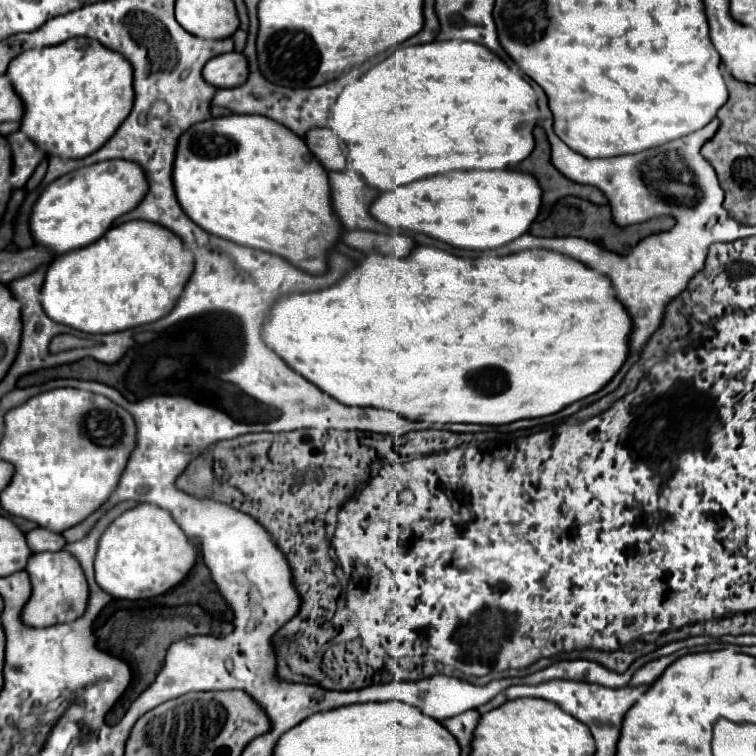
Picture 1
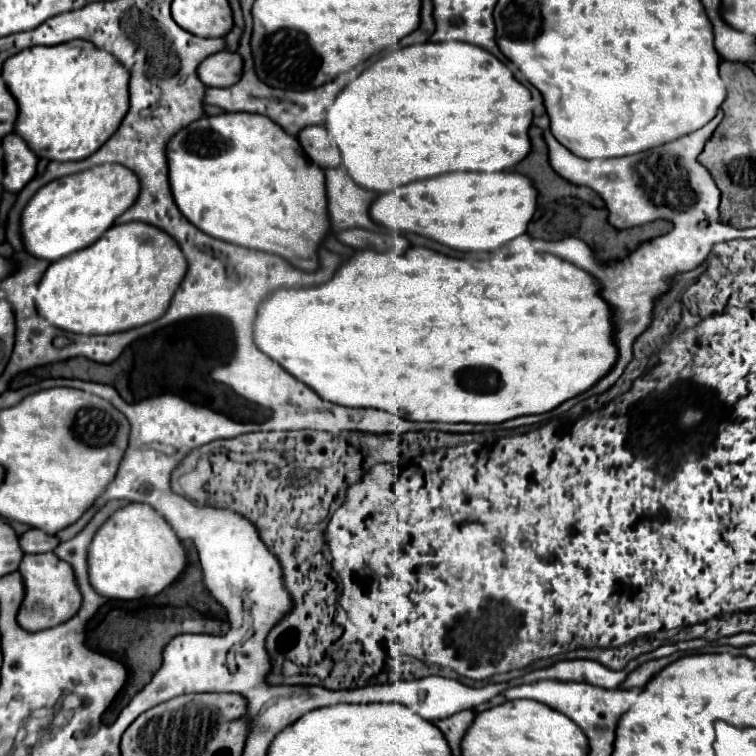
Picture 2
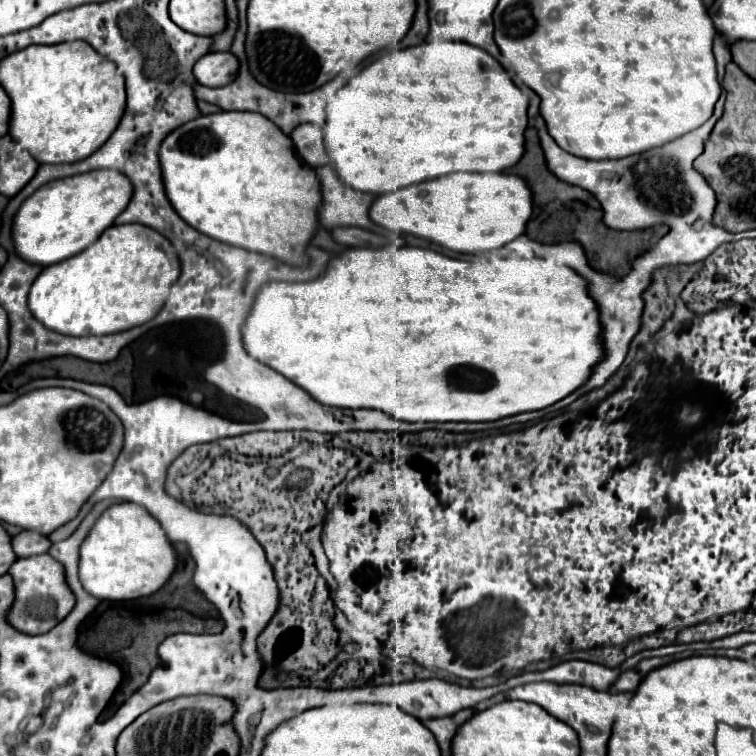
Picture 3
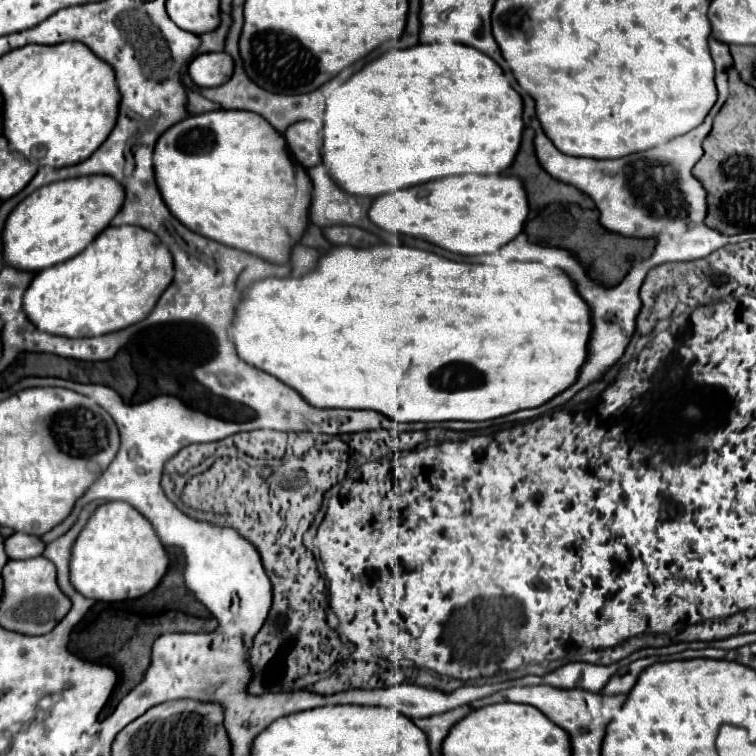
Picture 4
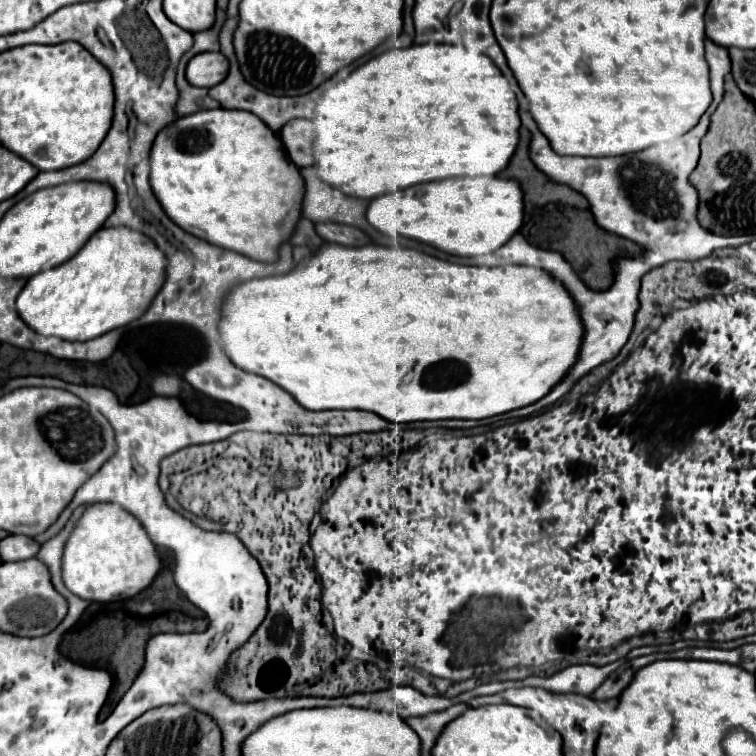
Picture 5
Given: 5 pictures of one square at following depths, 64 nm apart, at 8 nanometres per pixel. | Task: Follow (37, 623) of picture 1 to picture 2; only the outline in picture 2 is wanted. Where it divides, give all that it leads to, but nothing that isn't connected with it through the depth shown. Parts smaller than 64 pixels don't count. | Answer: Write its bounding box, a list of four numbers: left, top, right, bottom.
[16,552,82,632]

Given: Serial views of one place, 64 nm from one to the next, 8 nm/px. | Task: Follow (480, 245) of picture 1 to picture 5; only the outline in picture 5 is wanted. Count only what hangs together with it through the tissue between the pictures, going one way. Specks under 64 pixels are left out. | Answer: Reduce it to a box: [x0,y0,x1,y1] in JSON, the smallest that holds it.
[366,176,524,256]

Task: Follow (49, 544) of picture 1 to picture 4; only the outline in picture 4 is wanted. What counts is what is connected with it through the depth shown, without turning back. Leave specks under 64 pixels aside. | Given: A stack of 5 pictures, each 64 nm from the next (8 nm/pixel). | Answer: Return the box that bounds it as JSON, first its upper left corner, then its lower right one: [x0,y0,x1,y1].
[4,532,46,560]

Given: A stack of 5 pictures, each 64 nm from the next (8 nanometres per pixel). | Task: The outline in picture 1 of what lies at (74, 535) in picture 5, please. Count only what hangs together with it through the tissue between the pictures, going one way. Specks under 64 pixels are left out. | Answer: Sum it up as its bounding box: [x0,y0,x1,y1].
[94,504,196,598]

